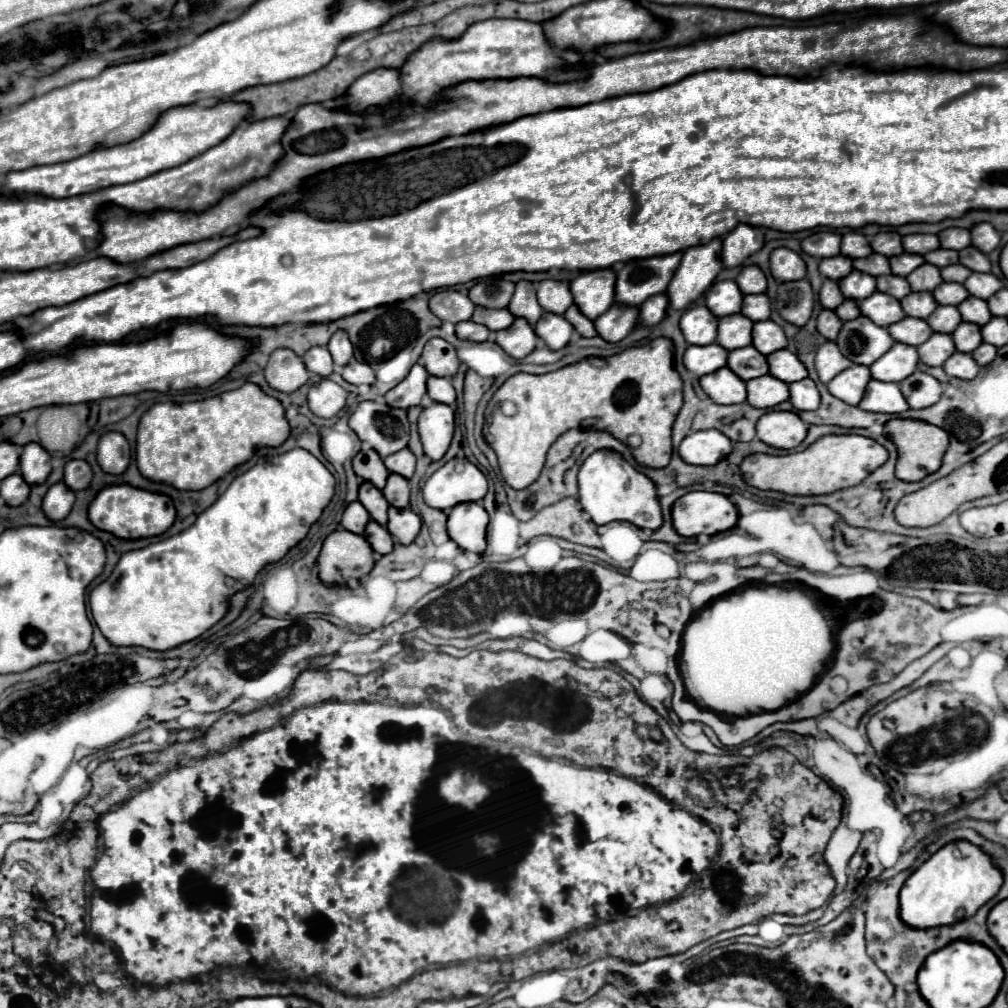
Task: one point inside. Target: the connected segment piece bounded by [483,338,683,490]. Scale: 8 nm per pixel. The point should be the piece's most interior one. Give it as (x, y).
(637, 391)

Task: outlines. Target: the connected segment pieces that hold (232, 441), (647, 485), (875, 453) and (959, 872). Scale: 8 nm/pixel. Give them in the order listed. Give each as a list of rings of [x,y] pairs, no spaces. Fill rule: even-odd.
[[[245,382],[237,390],[223,392],[213,398],[205,398],[199,402],[157,402],[153,404],[139,420],[137,430],[137,468],[139,472],[157,482],[167,482],[177,490],[203,490],[223,478],[231,468],[247,462],[255,450],[263,446],[279,446],[289,436],[289,422],[285,418],[285,410],[281,402],[269,394],[265,394],[257,384]]]
[[[595,450],[579,470],[579,504],[595,524],[609,524],[613,520],[627,520],[639,528],[657,530],[663,524],[657,486],[651,478],[635,470],[615,450]]]
[[[829,434],[815,440],[809,448],[801,452],[791,452],[785,456],[771,454],[751,454],[741,462],[743,478],[761,490],[777,490],[785,494],[813,496],[813,494],[829,494],[835,490],[857,486],[887,462],[887,450],[875,440],[859,434]]]
[[[955,840],[939,848],[935,854],[931,854],[929,860],[925,860],[903,884],[901,888],[901,918],[905,924],[913,928],[931,928],[931,926],[943,926],[953,924],[957,920],[973,916],[985,902],[989,902],[1003,884],[1003,872],[995,866],[995,860],[983,852],[979,846],[967,842],[967,840]]]

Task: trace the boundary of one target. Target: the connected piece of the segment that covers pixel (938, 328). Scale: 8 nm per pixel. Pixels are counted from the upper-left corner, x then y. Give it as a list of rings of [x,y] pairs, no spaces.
[[[937,306],[931,318],[927,318],[927,324],[935,332],[945,332],[945,334],[951,334],[959,322],[961,322],[961,314],[955,306]]]

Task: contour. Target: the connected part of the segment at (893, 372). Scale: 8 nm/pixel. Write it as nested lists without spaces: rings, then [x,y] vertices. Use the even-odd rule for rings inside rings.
[[[895,342],[879,360],[875,360],[871,368],[871,376],[881,382],[903,382],[917,370],[919,354],[915,346],[903,346]]]

